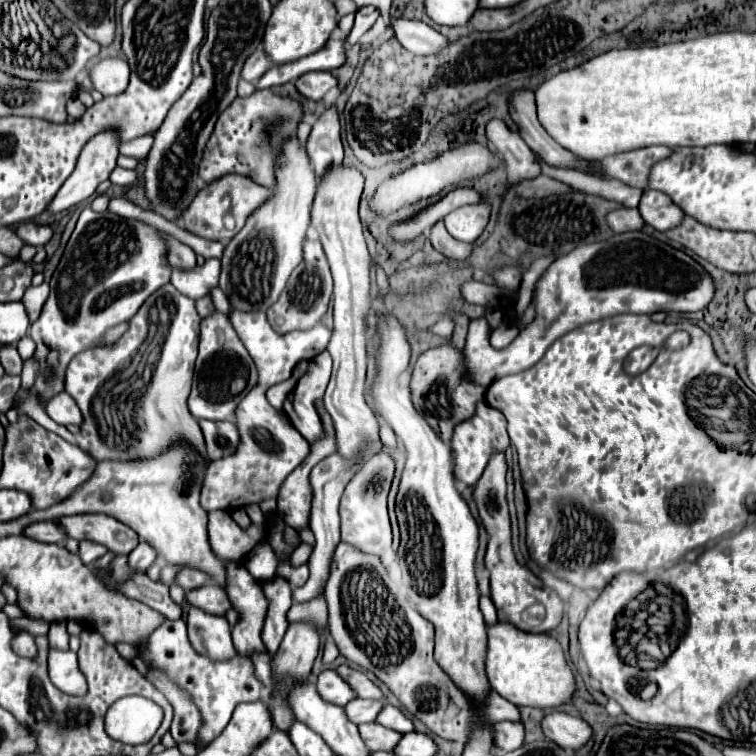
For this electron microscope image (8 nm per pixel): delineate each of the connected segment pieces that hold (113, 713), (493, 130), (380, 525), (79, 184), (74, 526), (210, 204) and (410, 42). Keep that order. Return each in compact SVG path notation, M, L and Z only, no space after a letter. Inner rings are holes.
M139 696L117 700L105 715L105 731L109 737L141 745L147 743L163 720L163 710L153 701Z
M497 117L491 119L485 127L485 135L491 147L495 147L509 163L507 175L511 183L519 183L523 179L531 179L541 173L539 163L533 159L533 153L527 147L527 143L521 139L519 133L509 131L503 119L497 119Z
M379 451L349 481L349 485L345 487L345 493L341 497L341 505L339 505L341 541L345 541L365 553L375 553L383 561L387 561L387 557L393 555L389 549L391 547L391 525L389 525L389 515L387 515L387 493L391 487L393 471L395 471L393 459L387 453Z
M105 131L105 133L101 133L101 135L95 135L95 137L83 147L75 171L69 175L69 179L63 183L63 187L61 187L59 193L51 199L51 203L47 205L45 211L51 213L51 215L55 215L55 213L61 213L61 211L65 211L65 209L69 209L69 207L73 207L73 205L79 205L81 201L87 201L87 199L95 193L97 185L103 183L103 181L107 181L109 175L111 175L111 171L117 167L117 163L115 163L115 161L117 161L117 155L119 155L117 139L113 139L113 135L109 135L109 131Z
M69 515L61 517L61 523L65 523L69 537L97 541L117 555L129 555L139 543L139 535L131 527L109 515Z
M243 175L221 177L221 179L217 179L217 183L209 183L203 191L197 193L197 199L193 199L193 207L189 207L189 211L185 211L185 215L183 215L185 229L203 239L221 241L225 245L243 229L249 215L253 215L265 201L271 199L271 195L273 195L273 189L261 187L255 181L251 181L249 177L243 177ZM225 215L233 215L233 219L235 219L233 229L225 227L225 223L223 223Z
M393 19L391 27L395 29L397 41L413 55L421 55L421 57L437 55L439 51L449 47L449 39L423 21Z

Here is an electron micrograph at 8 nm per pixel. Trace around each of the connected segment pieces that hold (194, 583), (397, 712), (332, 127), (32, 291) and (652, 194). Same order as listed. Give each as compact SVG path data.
M185 567L177 573L175 581L185 589L185 591L191 591L191 589L197 589L197 587L203 587L205 583L213 583L211 575L207 575L205 571L201 569L191 569L191 567Z
M385 705L381 715L377 717L377 723L393 729L393 731L399 731L399 733L411 733L415 731L415 725L413 721L399 709L399 707L393 707L393 705Z
M335 107L325 109L313 125L313 131L307 139L307 155L311 159L311 167L315 171L317 181L327 175L325 171L329 171L329 167L343 165L343 145L339 131L341 125Z
M41 283L39 287L29 287L25 291L25 295L23 295L21 301L25 301L25 307L29 311L29 319L31 321L35 321L39 317L41 309L43 309L43 305L47 301L47 297L49 297L49 285L47 283Z
M651 189L643 191L637 209L643 221L655 227L657 231L667 231L669 227L675 227L677 223L681 223L681 215L683 215L683 211L675 209L675 203L669 197L665 197L661 191L651 191Z

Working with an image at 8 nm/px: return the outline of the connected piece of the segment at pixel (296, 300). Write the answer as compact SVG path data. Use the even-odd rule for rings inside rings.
M305 241L301 265L297 267L297 271L293 271L293 277L289 279L285 291L281 293L279 303L269 307L269 311L267 311L269 325L277 333L291 333L297 329L313 327L325 315L327 305L331 301L331 291L333 291L333 279L329 273L329 265L327 265L323 247L319 245L319 241Z

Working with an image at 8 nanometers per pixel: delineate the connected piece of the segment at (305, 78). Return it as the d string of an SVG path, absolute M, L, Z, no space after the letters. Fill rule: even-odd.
M313 71L313 73L305 73L301 75L301 79L297 79L297 89L303 97L319 101L329 89L337 87L337 77L333 73L327 71Z

